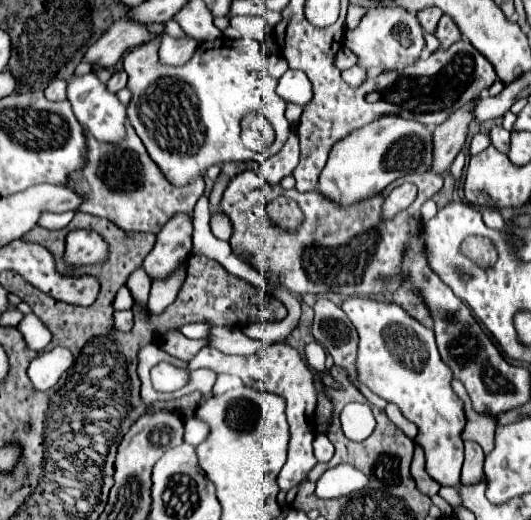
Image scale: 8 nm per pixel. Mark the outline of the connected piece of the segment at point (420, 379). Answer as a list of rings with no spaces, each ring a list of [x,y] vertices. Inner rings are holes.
[[[349,297],[341,307],[359,333],[357,369],[361,381],[379,397],[395,403],[407,419],[419,427],[417,443],[425,451],[427,473],[439,485],[457,487],[463,465],[461,431],[465,425],[463,403],[451,391],[451,369],[441,361],[435,333],[415,317],[405,315],[403,307],[389,301]]]

